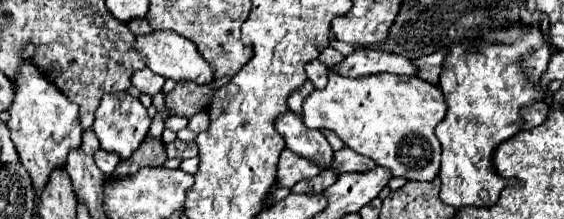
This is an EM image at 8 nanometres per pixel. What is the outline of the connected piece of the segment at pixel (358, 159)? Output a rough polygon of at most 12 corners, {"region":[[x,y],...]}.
{"region":[[346,146],[332,156],[332,170],[366,172],[376,164]]}

